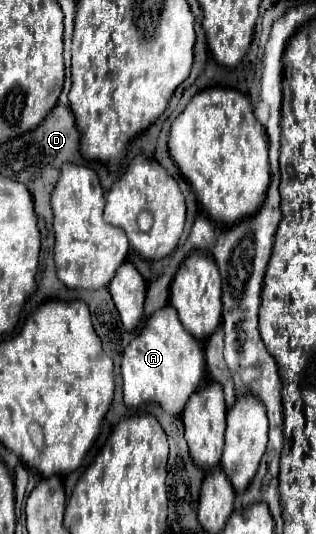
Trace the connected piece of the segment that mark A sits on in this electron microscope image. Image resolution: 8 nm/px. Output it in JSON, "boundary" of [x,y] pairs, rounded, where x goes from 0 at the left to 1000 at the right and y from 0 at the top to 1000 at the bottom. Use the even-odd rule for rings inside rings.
{"boundary":[[[528,569],[465,599],[453,622],[389,655],[383,704],[402,760],[491,753],[522,768],[522,775],[573,779],[598,742],[655,715],[649,659],[636,644],[579,614],[560,581]]]}

